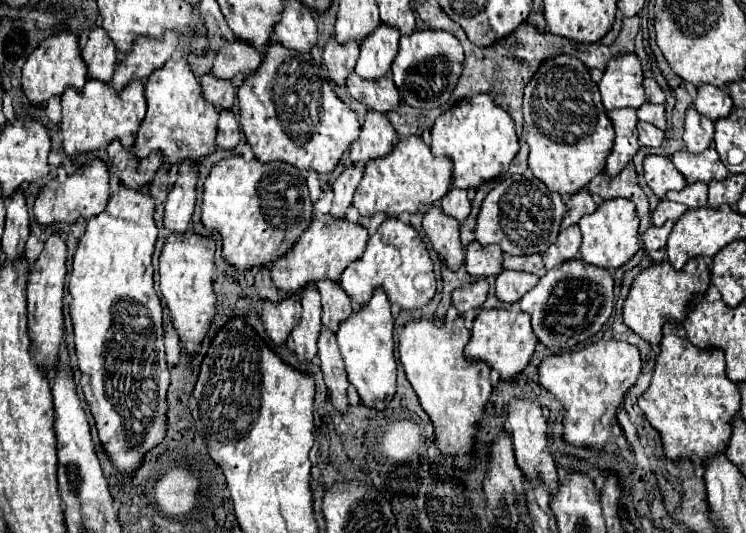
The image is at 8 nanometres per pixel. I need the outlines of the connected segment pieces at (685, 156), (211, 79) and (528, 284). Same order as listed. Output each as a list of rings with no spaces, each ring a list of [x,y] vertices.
[[[707,148],[701,156],[693,156],[691,152],[675,152],[671,156],[675,168],[685,176],[689,184],[693,182],[711,182],[711,180],[725,180],[729,176],[725,164],[717,156],[715,148]]]
[[[209,72],[209,74],[201,76],[201,88],[203,88],[205,100],[215,104],[219,110],[233,106],[235,88],[233,88],[231,80],[217,80],[217,76],[213,76]]]
[[[503,270],[495,278],[495,290],[497,298],[503,302],[517,302],[521,296],[531,290],[539,282],[539,276],[533,276],[531,272],[521,270]]]

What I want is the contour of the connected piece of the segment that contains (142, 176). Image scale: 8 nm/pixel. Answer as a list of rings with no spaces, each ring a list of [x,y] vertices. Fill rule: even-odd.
[[[113,140],[113,144],[109,144],[107,148],[109,158],[117,164],[117,176],[119,180],[129,186],[129,188],[139,188],[143,184],[149,184],[157,172],[157,168],[161,168],[161,152],[153,152],[149,156],[145,156],[145,160],[137,160],[135,152],[125,152],[123,144],[119,140]]]

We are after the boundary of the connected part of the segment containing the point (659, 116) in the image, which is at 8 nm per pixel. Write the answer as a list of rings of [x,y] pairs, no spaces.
[[[645,102],[645,104],[637,110],[637,116],[639,116],[641,122],[651,122],[651,124],[655,124],[655,126],[661,128],[661,130],[667,128],[667,122],[665,122],[665,106],[663,106],[663,104]]]

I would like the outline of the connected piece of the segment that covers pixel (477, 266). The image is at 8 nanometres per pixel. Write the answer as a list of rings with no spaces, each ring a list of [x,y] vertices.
[[[473,240],[473,244],[469,244],[465,248],[465,266],[467,272],[473,278],[483,278],[483,276],[497,276],[503,268],[501,268],[501,248],[497,248],[497,244],[491,246],[483,246],[477,244]]]

